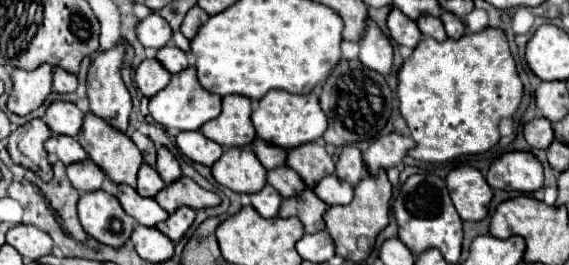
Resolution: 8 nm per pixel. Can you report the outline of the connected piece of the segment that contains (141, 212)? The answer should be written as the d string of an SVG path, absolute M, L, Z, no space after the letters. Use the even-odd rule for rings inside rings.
M117 185L117 199L127 215L131 215L137 223L147 227L155 227L169 215L153 197L143 197L129 185Z

